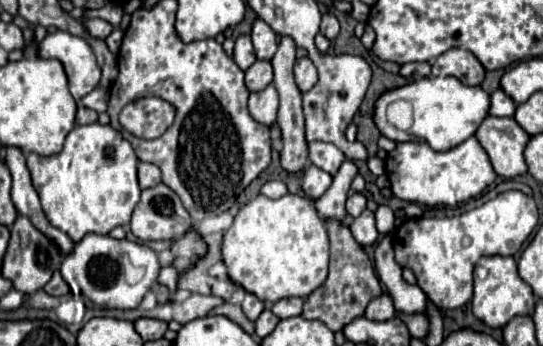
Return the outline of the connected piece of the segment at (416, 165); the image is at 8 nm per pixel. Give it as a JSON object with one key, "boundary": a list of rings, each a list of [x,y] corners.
{"boundary":[[[476,137],[466,139],[458,147],[438,153],[424,141],[398,143],[394,151],[386,157],[386,175],[392,185],[392,193],[398,199],[410,203],[424,203],[428,207],[436,205],[458,205],[466,199],[480,195],[490,183],[494,183],[496,173],[490,165],[486,151]]]}

